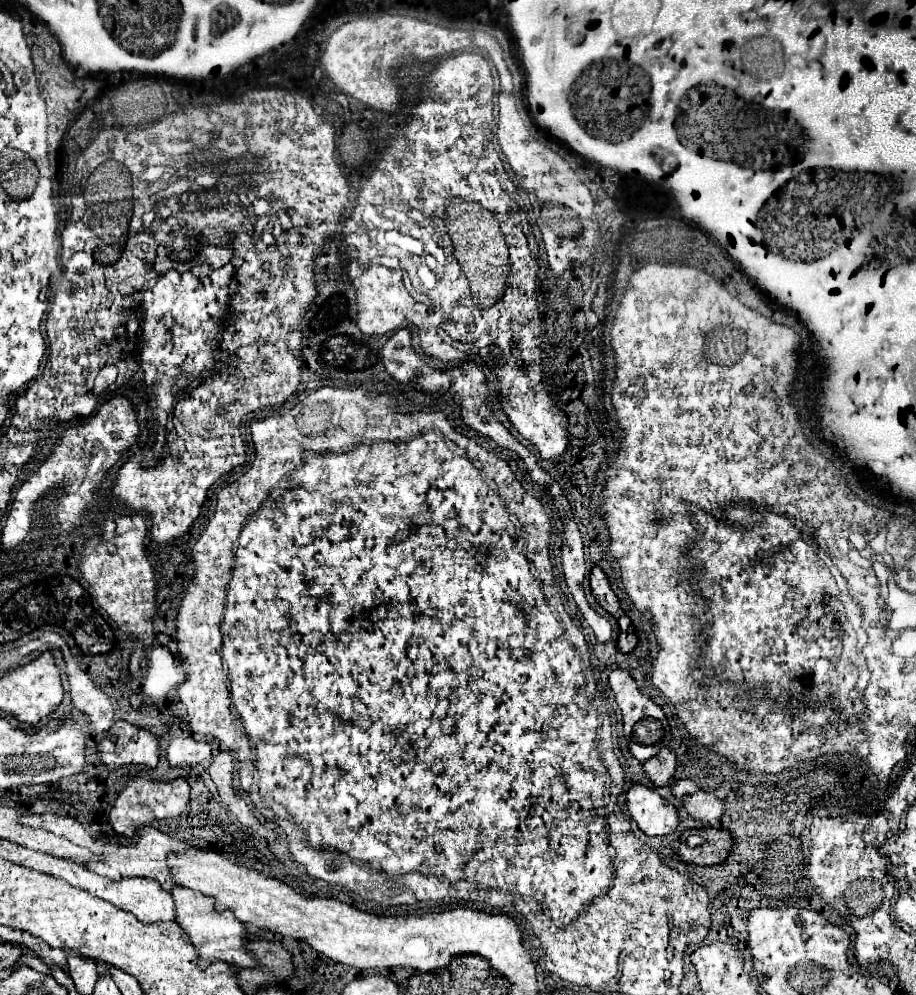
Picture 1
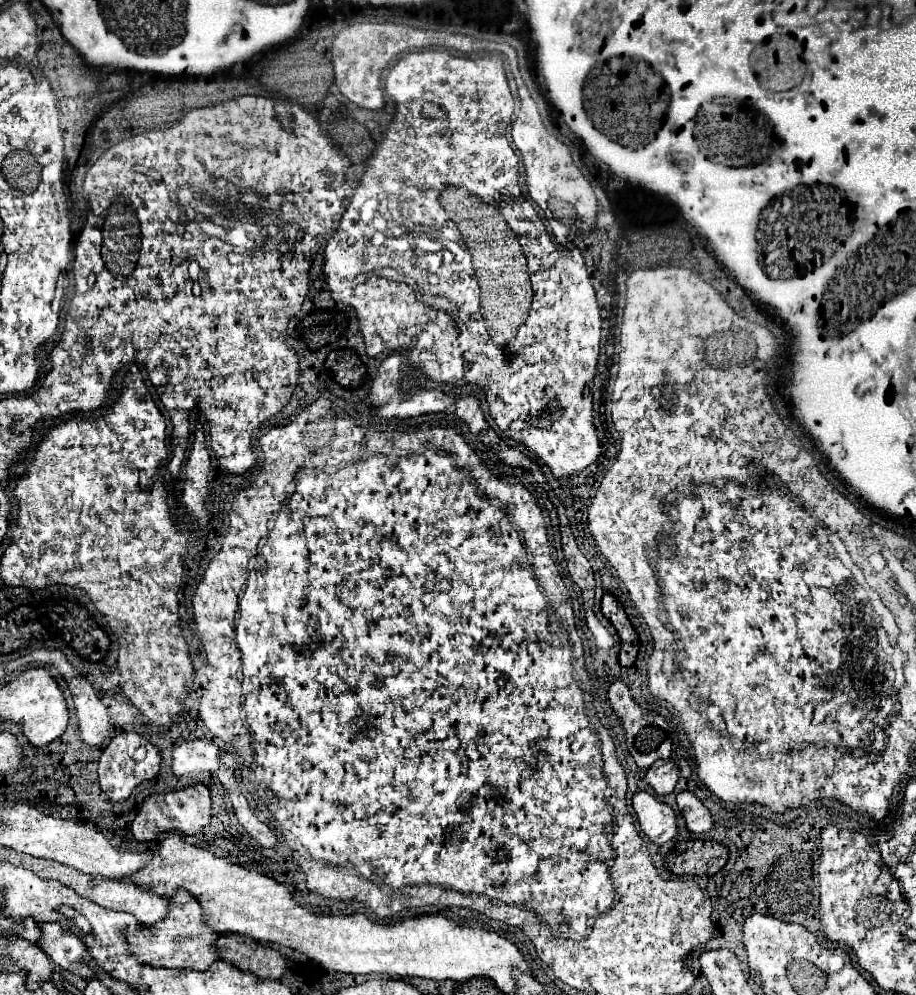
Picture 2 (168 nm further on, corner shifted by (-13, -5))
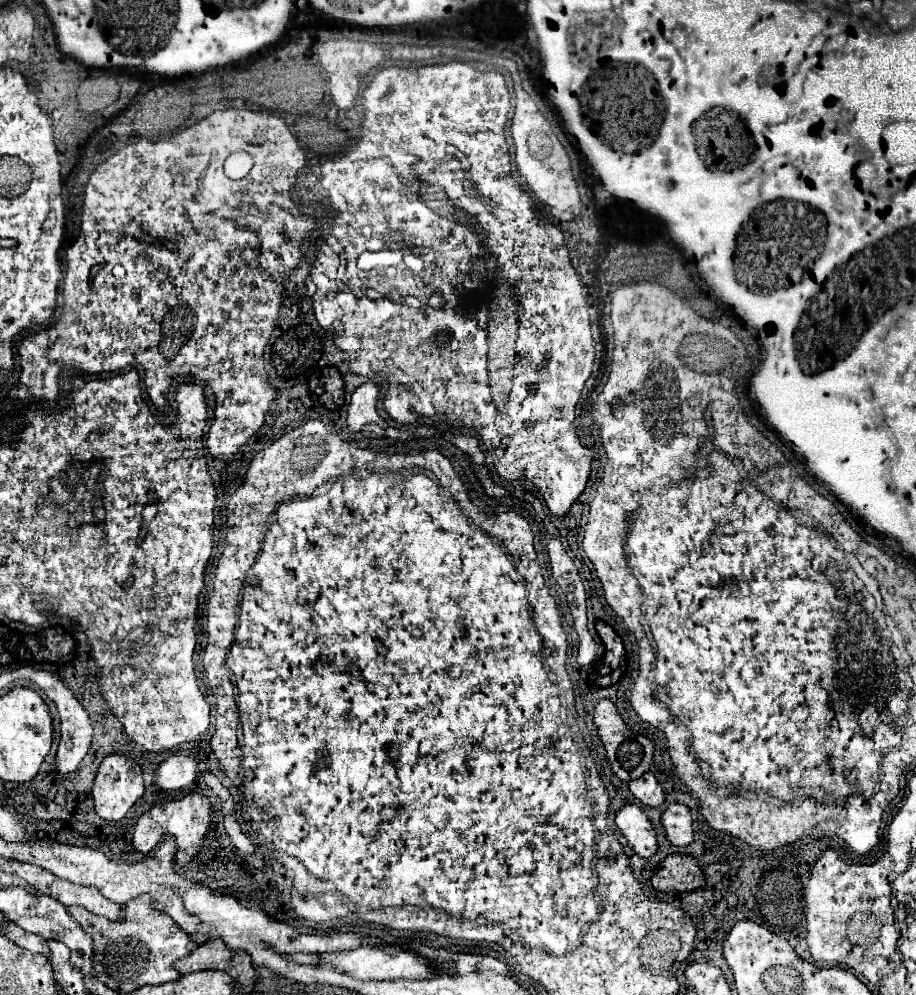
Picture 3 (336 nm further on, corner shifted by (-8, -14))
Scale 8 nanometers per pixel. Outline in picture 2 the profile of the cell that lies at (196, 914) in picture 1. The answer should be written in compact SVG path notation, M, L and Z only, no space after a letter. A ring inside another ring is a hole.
M177 890L177 894L171 898L171 912L165 916L165 920L151 926L155 932L151 938L145 938L141 932L129 938L129 950L139 958L139 962L149 966L167 966L167 968L193 968L193 970L207 970L217 956L217 938L219 934L215 930L209 930L209 924L203 918L201 904L187 892Z

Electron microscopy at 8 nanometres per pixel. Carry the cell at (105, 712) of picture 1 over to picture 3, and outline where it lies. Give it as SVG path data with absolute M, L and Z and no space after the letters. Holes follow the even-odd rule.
M20 667L16 671L16 677L30 679L32 683L36 683L46 693L46 697L56 705L58 715L60 715L60 743L58 743L58 751L56 751L56 759L54 759L56 761L56 769L58 769L60 775L74 773L78 769L80 761L84 759L84 755L86 755L86 751L90 747L90 741L92 741L92 721L90 721L88 713L76 701L76 697L72 695L72 691L60 679L56 679L54 675L50 675L48 671L36 671L32 667Z

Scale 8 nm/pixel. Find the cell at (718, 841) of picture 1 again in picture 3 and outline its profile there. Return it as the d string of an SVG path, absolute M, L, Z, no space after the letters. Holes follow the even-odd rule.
M668 855L652 873L650 883L662 893L684 893L704 887L704 873L690 855Z

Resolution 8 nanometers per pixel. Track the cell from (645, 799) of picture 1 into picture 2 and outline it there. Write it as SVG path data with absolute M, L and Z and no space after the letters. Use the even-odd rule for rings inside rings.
M637 792L631 804L641 830L651 842L667 844L677 836L677 814L657 796L649 792Z

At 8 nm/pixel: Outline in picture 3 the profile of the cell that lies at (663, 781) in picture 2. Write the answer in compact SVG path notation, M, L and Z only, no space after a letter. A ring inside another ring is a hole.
M646 773L628 783L630 793L648 807L660 807L664 803L664 791L652 773Z

